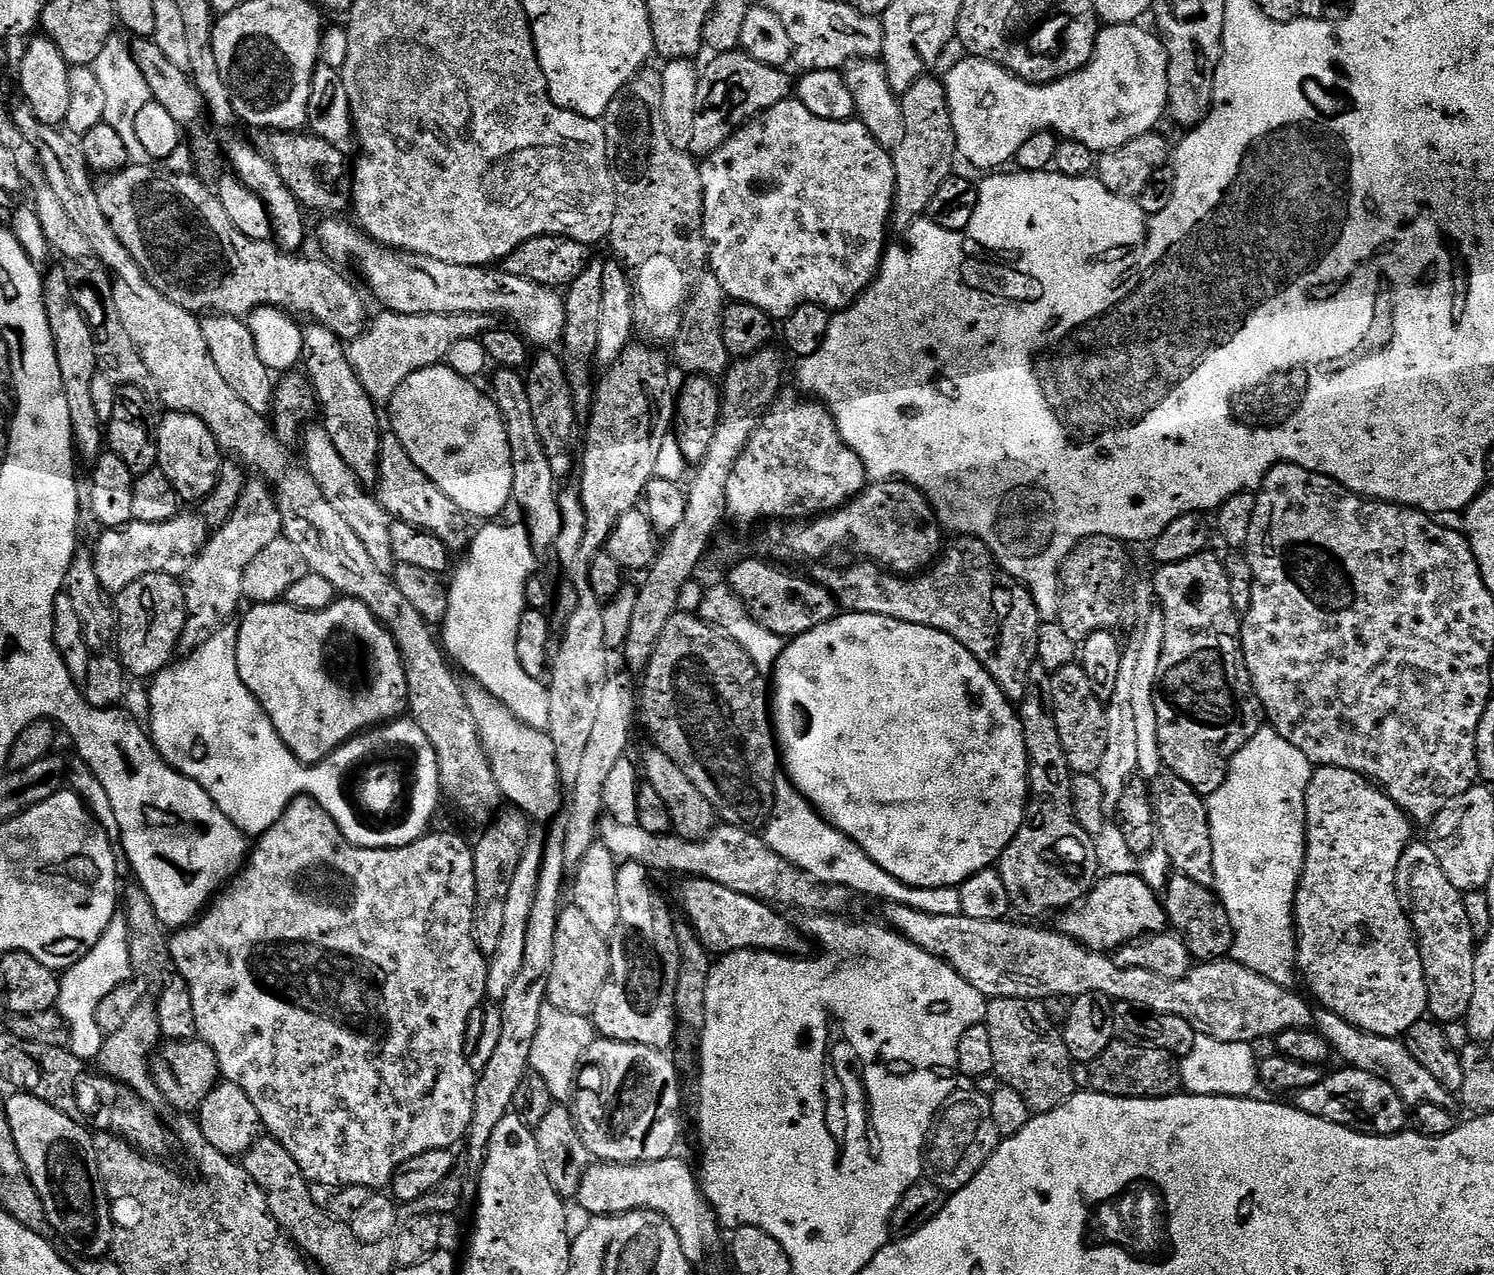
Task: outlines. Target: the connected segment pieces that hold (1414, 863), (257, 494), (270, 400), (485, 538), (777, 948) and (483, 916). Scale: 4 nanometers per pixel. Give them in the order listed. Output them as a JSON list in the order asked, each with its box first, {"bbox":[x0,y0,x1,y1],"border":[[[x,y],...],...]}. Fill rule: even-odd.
[{"bbox":[1396,843,1478,1022],"border":[[[1409,843],[1402,854],[1400,865],[1396,868],[1396,890],[1406,901],[1406,908],[1410,913],[1412,927],[1420,946],[1424,977],[1428,983],[1428,1012],[1431,1019],[1436,1022],[1463,1021],[1467,1017],[1470,998],[1474,991],[1474,962],[1478,941],[1471,934],[1470,921],[1463,905],[1463,895],[1449,882],[1446,874],[1442,874],[1442,866],[1438,858],[1434,858],[1432,849],[1427,843],[1416,843]]]},{"bbox":[180,483,281,649],"border":[[[245,483],[242,498],[238,498],[238,506],[234,506],[234,514],[207,537],[203,551],[188,567],[184,601],[189,617],[184,625],[184,635],[180,637],[181,649],[200,648],[217,628],[229,623],[236,611],[241,611],[240,604],[244,600],[242,574],[246,574],[246,566],[254,562],[258,550],[266,550],[270,542],[281,539],[280,510],[273,493],[260,484]]]},{"bbox":[202,314,274,414],"border":[[[212,314],[203,321],[202,327],[206,346],[222,378],[230,382],[238,398],[242,398],[242,402],[246,402],[250,410],[261,414],[267,413],[267,408],[269,411],[274,404],[274,376],[262,362],[262,358],[258,358],[258,350],[254,346],[254,334],[248,328],[247,323],[240,318]]]},{"bbox":[440,522,550,731],"border":[[[488,522],[480,526],[478,534],[473,535],[467,550],[465,551],[466,556],[463,558],[462,562],[459,564],[458,568],[453,569],[452,575],[454,574],[452,580],[449,579],[448,582],[448,604],[447,612],[444,615],[442,625],[440,628],[440,641],[443,646],[445,653],[449,656],[449,659],[459,666],[475,680],[473,680],[479,687],[487,690],[492,697],[497,698],[503,704],[515,714],[520,721],[524,724],[528,724],[531,728],[538,729],[540,731],[545,731],[548,727],[550,720],[550,698],[548,694],[547,687],[539,680],[533,676],[527,674],[526,670],[523,669],[522,664],[518,661],[518,650],[517,650],[517,636],[518,636],[518,626],[521,625],[521,618],[524,611],[527,609],[527,602],[525,600],[525,587],[531,579],[532,570],[536,566],[536,560],[538,560],[536,553],[532,548],[532,543],[529,541],[529,534],[527,527],[525,525],[516,524],[514,526],[502,526],[496,524],[500,522]]]},{"bbox":[680,878,804,954],"border":[[[692,878],[687,883],[680,892],[684,912],[688,915],[686,920],[709,953],[727,954],[745,950],[799,953],[799,948],[804,944],[803,938],[776,913],[779,911],[773,905],[738,894],[713,880]]]},{"bbox":[472,810,528,954],"border":[[[519,810],[508,811],[512,812],[501,811],[483,829],[484,837],[474,844],[472,854],[476,879],[476,910],[472,921],[472,933],[474,942],[485,954],[495,952],[498,938],[502,938],[502,918],[506,918],[506,897],[510,894],[514,870],[520,865],[520,858],[526,851],[524,843],[528,840],[528,817]]]}]

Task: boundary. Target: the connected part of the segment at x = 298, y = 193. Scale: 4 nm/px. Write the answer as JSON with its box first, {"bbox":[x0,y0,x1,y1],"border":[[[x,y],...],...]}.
{"bbox":[256,131,350,216],"border":[[[271,131],[256,140],[257,148],[279,170],[279,176],[296,200],[309,211],[316,210],[324,216],[336,216],[350,204],[346,191],[348,169],[343,154],[326,138],[304,132],[284,133]]]}

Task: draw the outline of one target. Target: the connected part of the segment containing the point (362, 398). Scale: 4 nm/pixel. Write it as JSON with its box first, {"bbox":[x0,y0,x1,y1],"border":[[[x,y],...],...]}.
{"bbox":[303,322,380,486],"border":[[[308,322],[303,325],[304,333],[304,354],[303,359],[308,360],[307,379],[312,385],[313,393],[318,401],[319,411],[324,412],[322,424],[327,428],[330,438],[333,439],[334,447],[345,459],[346,465],[354,472],[360,483],[364,486],[375,485],[380,474],[380,420],[376,417],[377,405],[368,397],[362,382],[356,377],[356,372],[350,366],[345,341],[335,336],[326,326],[315,322]]]}

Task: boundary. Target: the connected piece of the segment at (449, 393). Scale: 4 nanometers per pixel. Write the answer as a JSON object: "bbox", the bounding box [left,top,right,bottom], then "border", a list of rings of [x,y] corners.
{"bbox":[387,363,514,522],"border":[[[443,363],[418,370],[396,387],[387,408],[392,415],[391,431],[402,442],[418,470],[433,480],[438,490],[442,490],[442,494],[446,494],[446,498],[450,498],[465,517],[477,516],[478,521],[488,522],[499,517],[496,515],[512,500],[514,466],[504,419],[500,417],[495,399],[484,397],[464,376],[467,375]]]}

